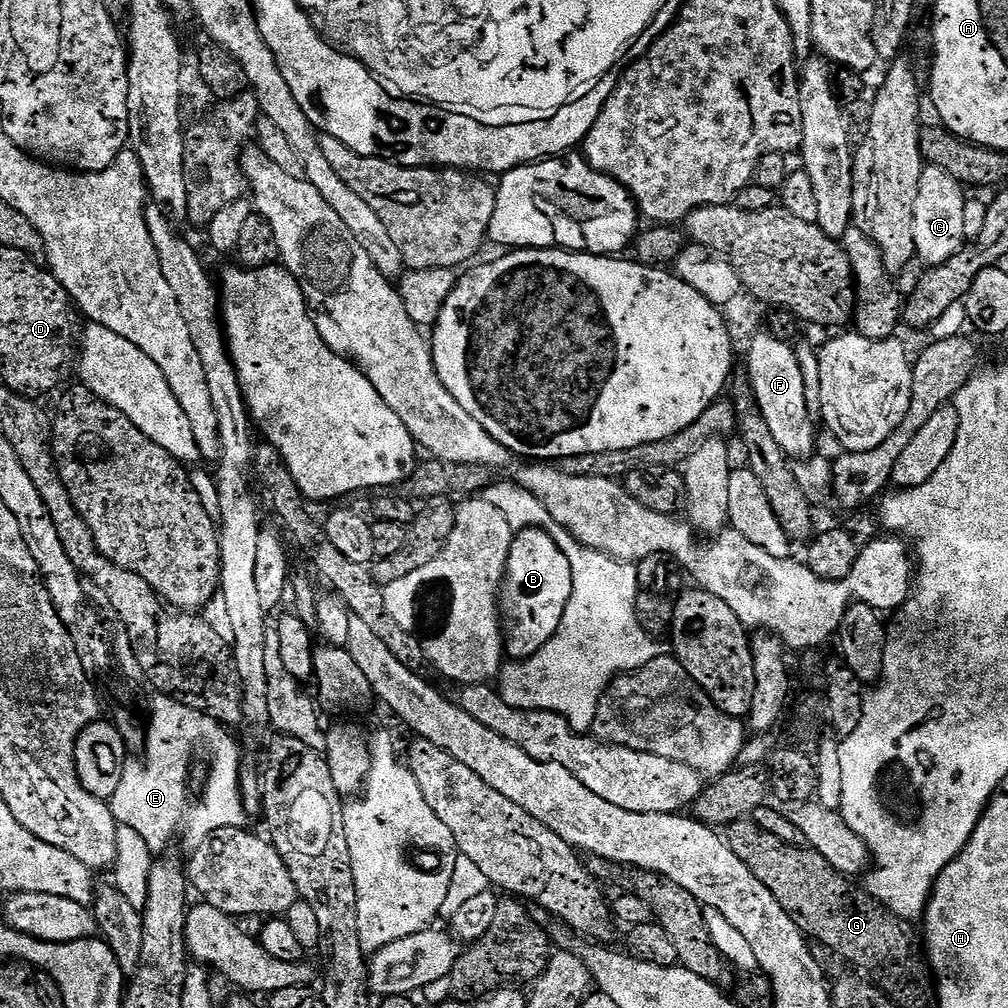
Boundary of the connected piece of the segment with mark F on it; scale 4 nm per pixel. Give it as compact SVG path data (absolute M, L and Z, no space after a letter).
M767 330L756 333L746 344L748 350L748 369L746 375L752 384L752 393L756 405L760 407L774 442L790 458L807 458L817 451L816 428L812 425L814 414L809 411L806 402L806 388L802 382L802 372L798 366L796 349L791 343L774 338Z

